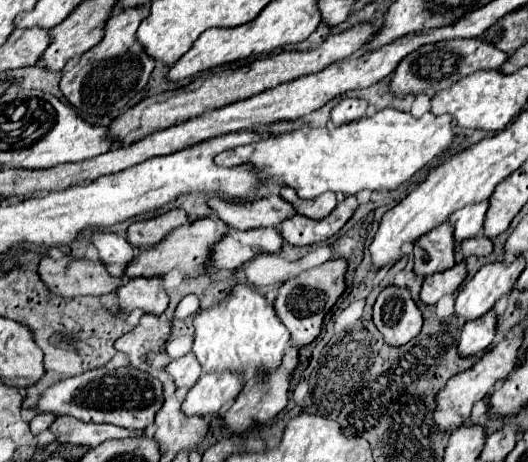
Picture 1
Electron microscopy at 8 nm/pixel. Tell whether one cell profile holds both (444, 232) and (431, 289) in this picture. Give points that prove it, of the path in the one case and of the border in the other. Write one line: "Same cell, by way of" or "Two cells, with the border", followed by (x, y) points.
Two cells, with the border (423, 280), (426, 277), (434, 276), (434, 273), (441, 273), (446, 271), (446, 269), (450, 269), (450, 267), (454, 267), (456, 262)

